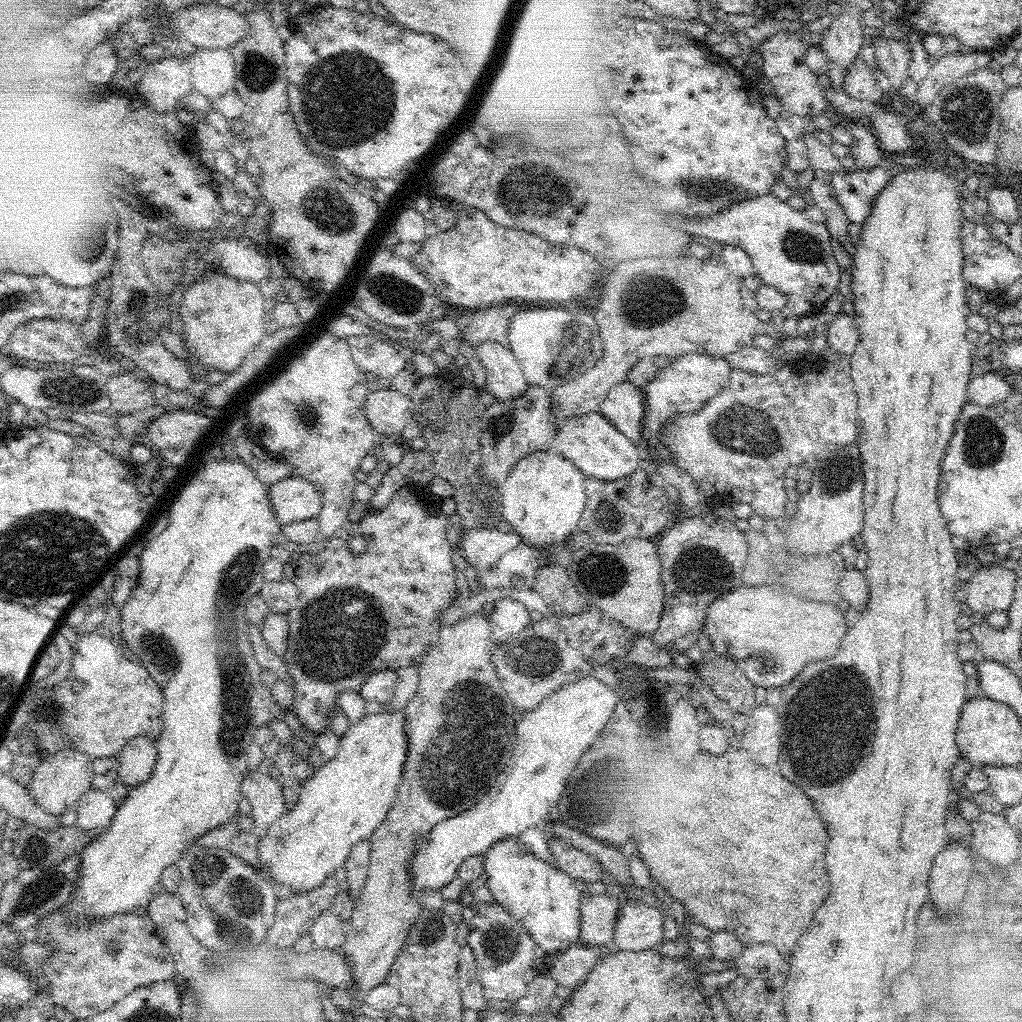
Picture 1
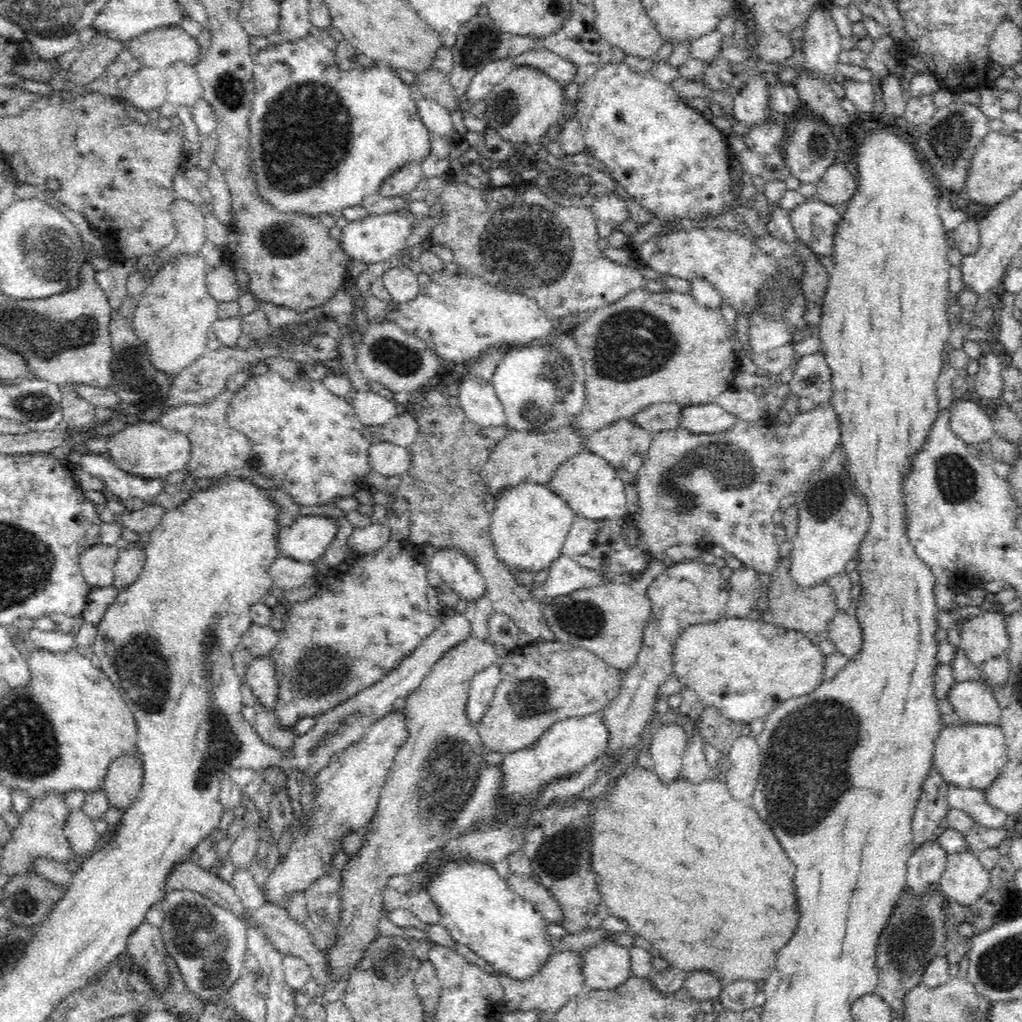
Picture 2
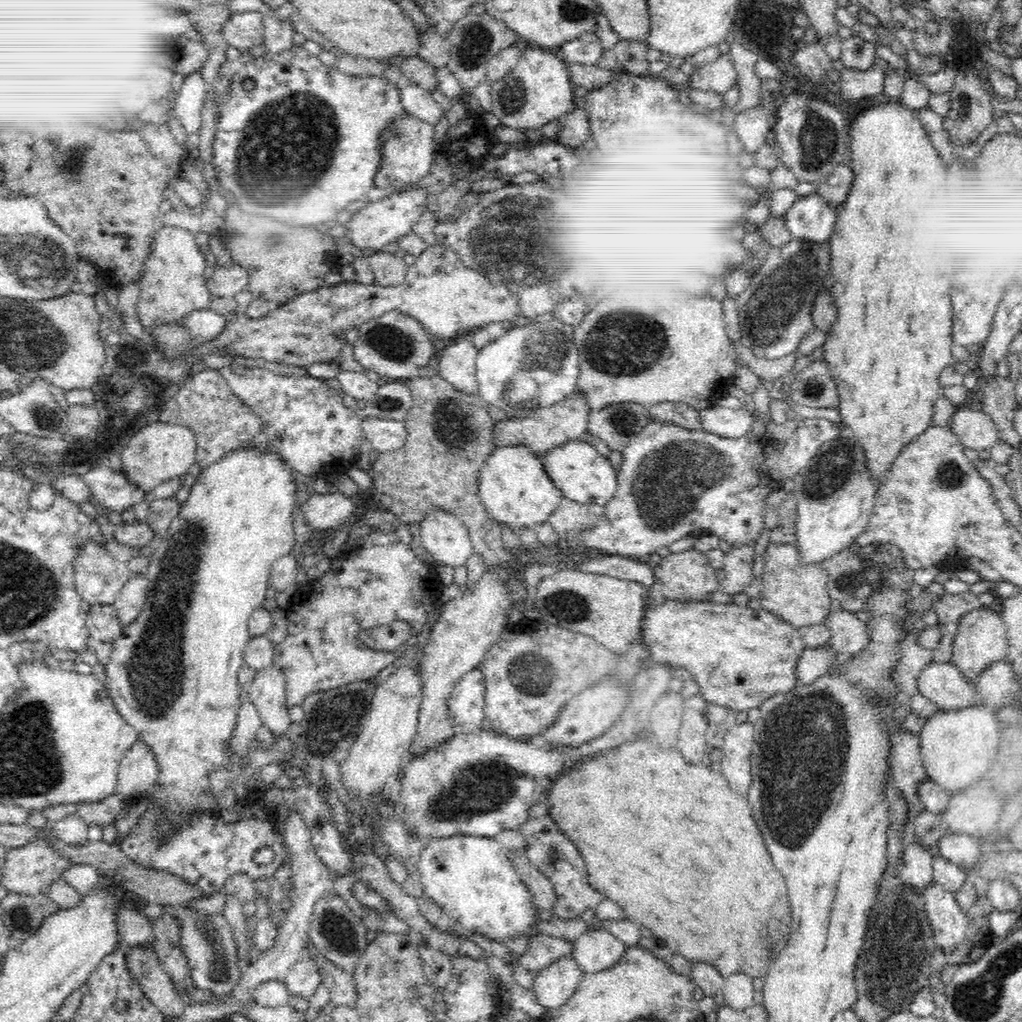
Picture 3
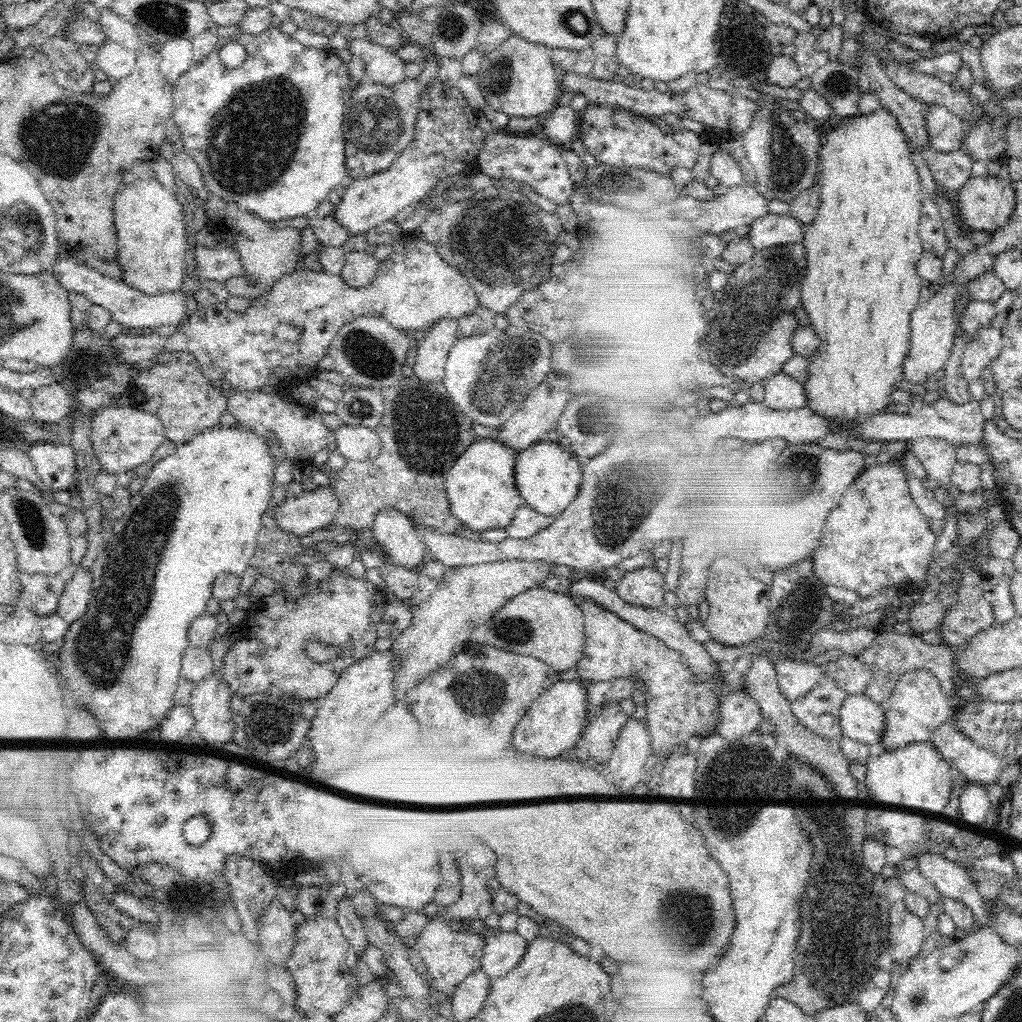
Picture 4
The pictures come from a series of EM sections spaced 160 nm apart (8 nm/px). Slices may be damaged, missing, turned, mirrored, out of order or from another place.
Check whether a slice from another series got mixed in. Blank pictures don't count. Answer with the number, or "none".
none

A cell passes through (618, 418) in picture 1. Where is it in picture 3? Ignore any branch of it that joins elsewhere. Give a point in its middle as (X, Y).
(615, 428)

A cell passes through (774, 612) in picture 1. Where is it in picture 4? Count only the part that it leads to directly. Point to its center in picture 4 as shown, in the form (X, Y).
(679, 703)

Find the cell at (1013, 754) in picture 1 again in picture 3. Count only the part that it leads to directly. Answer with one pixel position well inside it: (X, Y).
(960, 750)

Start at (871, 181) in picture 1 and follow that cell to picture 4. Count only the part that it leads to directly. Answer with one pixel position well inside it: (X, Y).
(774, 230)

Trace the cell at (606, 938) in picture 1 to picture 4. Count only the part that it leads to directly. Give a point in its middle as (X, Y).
(469, 997)

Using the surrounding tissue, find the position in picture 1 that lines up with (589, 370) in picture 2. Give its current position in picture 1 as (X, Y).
(599, 321)

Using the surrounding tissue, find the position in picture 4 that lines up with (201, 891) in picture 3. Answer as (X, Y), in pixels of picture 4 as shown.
(136, 857)

